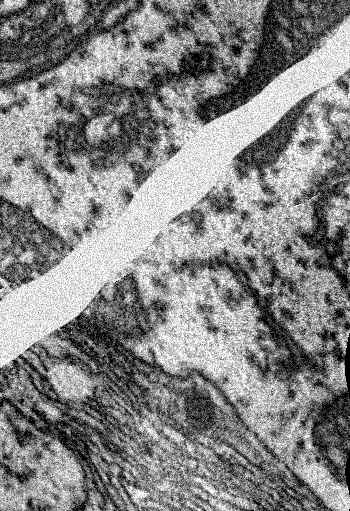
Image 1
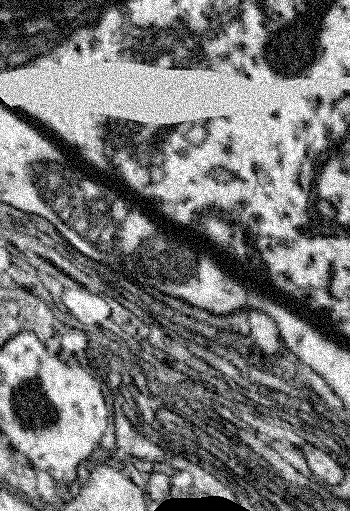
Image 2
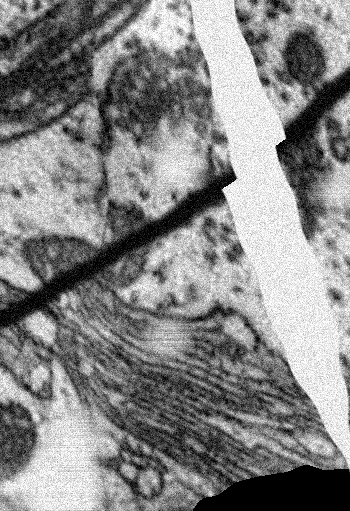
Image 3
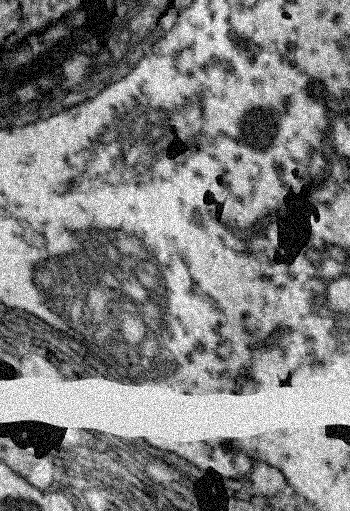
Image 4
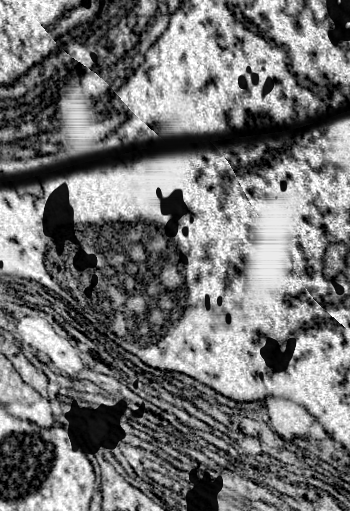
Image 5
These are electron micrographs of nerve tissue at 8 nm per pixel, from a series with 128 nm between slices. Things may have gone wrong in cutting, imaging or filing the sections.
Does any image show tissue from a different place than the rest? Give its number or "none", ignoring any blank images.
none

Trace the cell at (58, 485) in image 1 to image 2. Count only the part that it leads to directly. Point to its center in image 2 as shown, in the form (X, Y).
(59, 430)

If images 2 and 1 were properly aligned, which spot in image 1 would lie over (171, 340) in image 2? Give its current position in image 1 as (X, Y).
(149, 425)

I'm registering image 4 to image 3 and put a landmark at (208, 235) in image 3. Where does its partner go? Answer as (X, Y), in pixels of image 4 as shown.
(223, 332)

